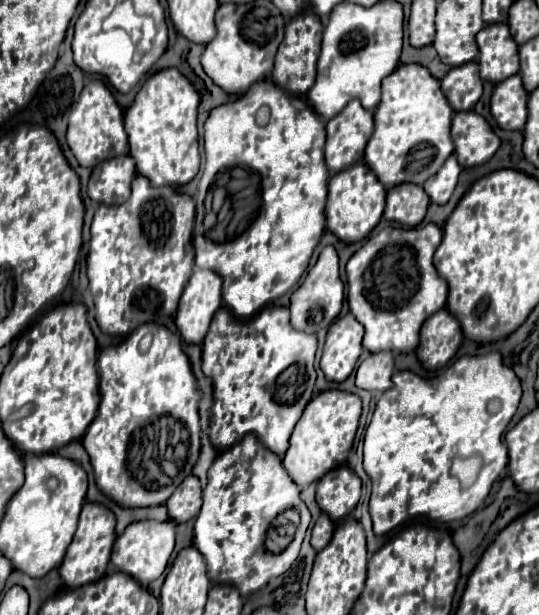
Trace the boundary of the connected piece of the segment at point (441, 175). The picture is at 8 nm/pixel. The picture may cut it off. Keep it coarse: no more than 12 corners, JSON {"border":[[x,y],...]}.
{"border":[[455,154],[423,186],[431,202],[447,204],[457,186]]}

